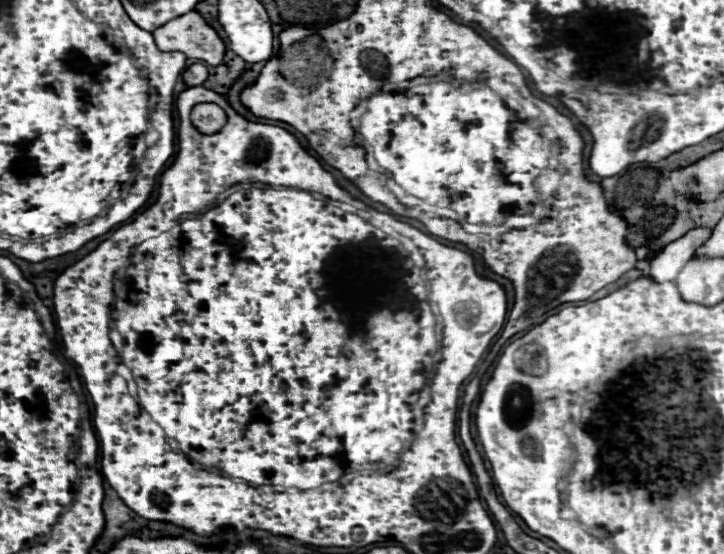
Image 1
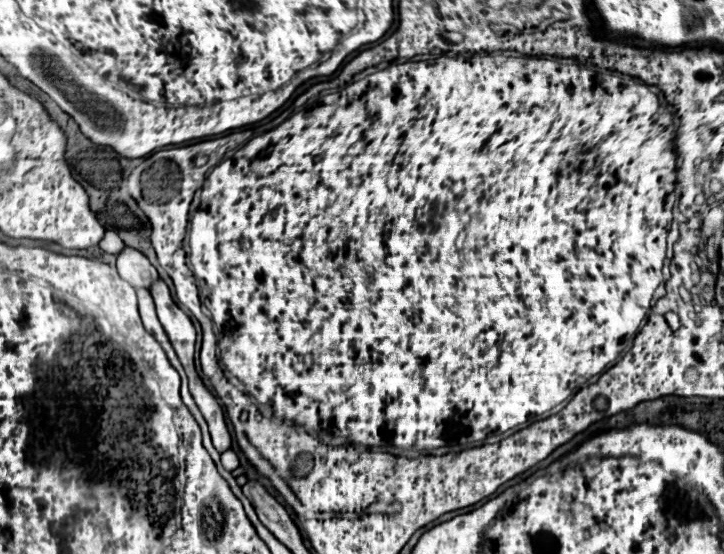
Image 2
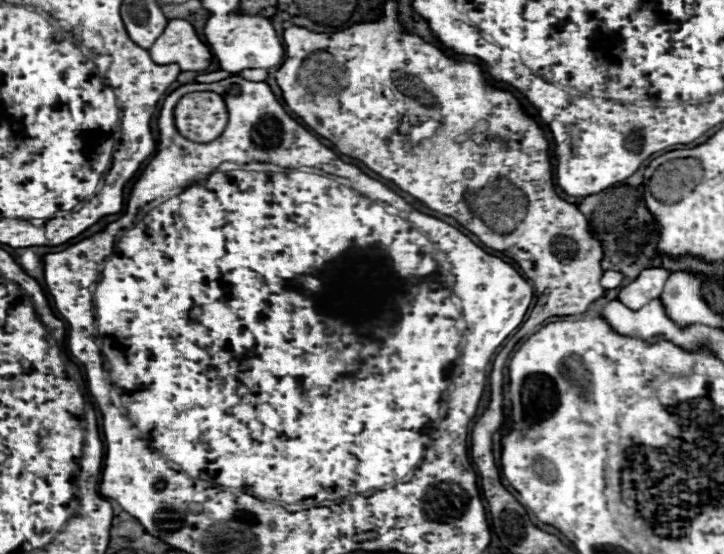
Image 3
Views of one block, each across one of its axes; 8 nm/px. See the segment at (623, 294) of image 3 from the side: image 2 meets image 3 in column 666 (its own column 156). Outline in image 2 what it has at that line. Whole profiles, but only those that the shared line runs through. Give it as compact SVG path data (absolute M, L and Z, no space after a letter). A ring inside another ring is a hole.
M124 246L118 254L118 272L126 282L130 282L136 288L150 288L150 284L158 280L158 272L148 262L148 258L130 246Z

